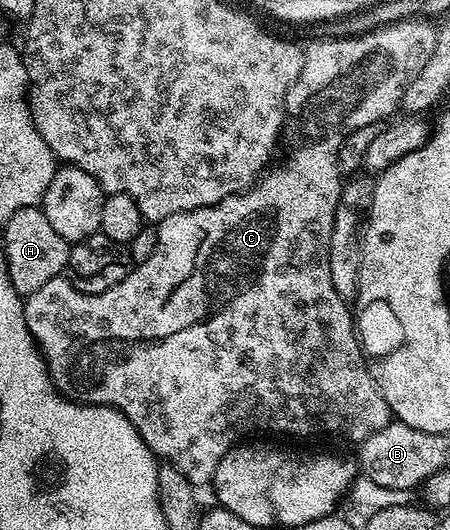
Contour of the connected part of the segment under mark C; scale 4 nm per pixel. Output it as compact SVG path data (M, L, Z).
M390 26L377 32L367 32L365 36L354 36L349 40L314 40L304 48L302 74L298 74L294 86L290 86L284 103L284 111L290 117L291 127L292 124L296 127L300 140L293 142L292 149L288 152L288 161L284 165L277 163L269 167L245 192L226 198L214 206L170 214L170 218L159 221L156 228L158 246L154 246L154 254L150 254L146 262L135 265L131 274L122 278L118 286L102 294L86 294L79 292L67 275L61 274L50 278L46 286L34 290L34 294L30 294L24 300L26 326L44 354L44 360L48 363L48 373L52 375L56 391L81 404L105 404L117 408L126 418L130 418L152 455L174 465L194 486L211 485L216 478L218 462L222 462L222 458L231 448L251 437L248 436L251 432L285 432L288 436L333 436L336 440L359 442L382 430L382 426L386 426L393 419L386 398L382 398L380 387L376 385L376 380L368 368L368 361L356 331L353 309L349 301L343 300L338 290L334 290L328 257L330 234L334 230L334 214L342 187L342 173L338 166L340 147L347 136L354 134L354 130L359 130L361 126L381 123L377 116L354 114L356 110L352 108L360 100L362 74L366 66L374 62L374 56L382 56L382 52L390 48L392 36L387 30L390 30Z

